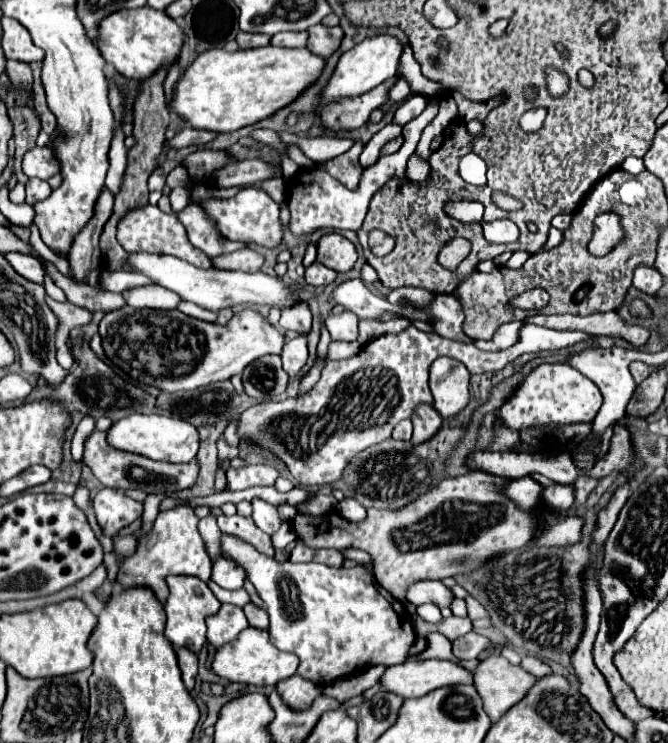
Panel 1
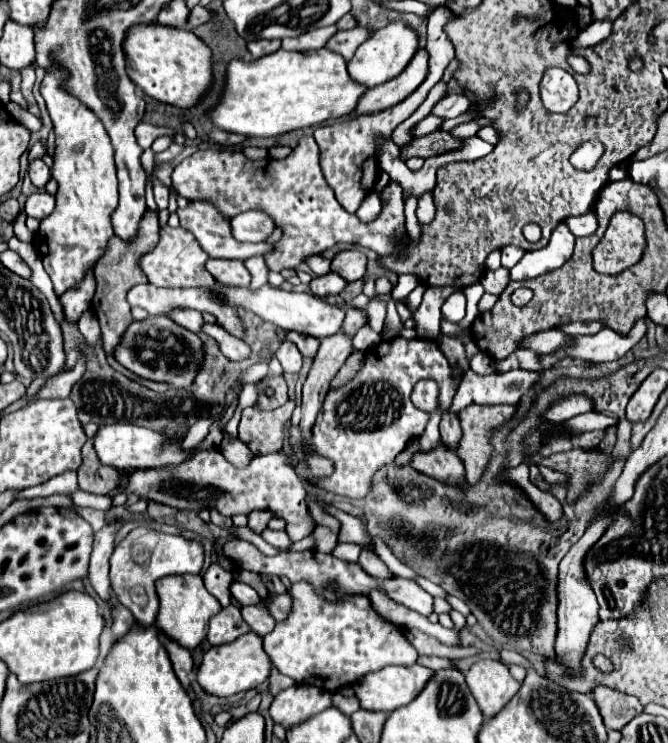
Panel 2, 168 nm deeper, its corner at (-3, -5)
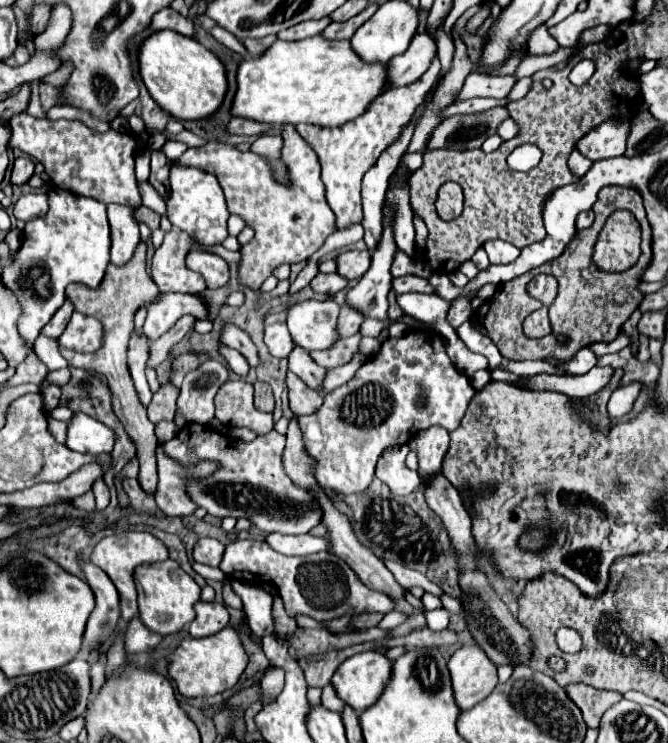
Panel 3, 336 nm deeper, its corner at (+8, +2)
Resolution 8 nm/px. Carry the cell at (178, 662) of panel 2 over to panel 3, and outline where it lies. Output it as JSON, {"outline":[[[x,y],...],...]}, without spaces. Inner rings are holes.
{"outline":[[[139,616],[131,618],[127,628],[125,628],[125,650],[131,652],[149,652],[161,642],[161,636],[151,632],[149,628],[143,626]]]}

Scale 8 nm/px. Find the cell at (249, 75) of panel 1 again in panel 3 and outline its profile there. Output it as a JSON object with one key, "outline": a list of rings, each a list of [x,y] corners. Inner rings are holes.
{"outline":[[[323,36],[305,38],[299,42],[277,40],[263,56],[243,60],[237,70],[237,94],[233,100],[233,114],[245,116],[267,124],[315,124],[315,126],[341,126],[361,116],[369,104],[387,92],[389,64],[367,62],[353,48],[351,40],[325,40]]]}

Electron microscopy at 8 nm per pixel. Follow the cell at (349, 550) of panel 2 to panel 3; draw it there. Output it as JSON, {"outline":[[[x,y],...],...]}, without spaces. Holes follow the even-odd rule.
{"outline":[[[269,534],[267,542],[271,548],[275,548],[281,554],[287,556],[307,556],[315,552],[327,550],[327,540],[317,538],[311,534],[301,534],[301,536],[285,536],[285,534]]]}

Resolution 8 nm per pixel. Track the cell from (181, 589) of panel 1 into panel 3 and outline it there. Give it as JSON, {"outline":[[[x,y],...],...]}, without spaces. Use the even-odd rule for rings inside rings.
{"outline":[[[163,560],[163,562],[155,562],[155,564],[141,564],[135,568],[133,574],[137,592],[139,592],[139,618],[141,622],[161,634],[175,634],[179,632],[185,624],[189,624],[195,616],[195,602],[199,602],[199,594],[201,588],[197,586],[197,582],[181,570],[181,566],[175,560]]]}

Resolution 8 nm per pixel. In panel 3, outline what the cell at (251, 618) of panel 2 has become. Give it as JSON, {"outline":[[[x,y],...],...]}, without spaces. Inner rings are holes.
{"outline":[[[229,578],[223,580],[223,600],[225,600],[227,606],[241,610],[241,598],[233,592],[233,588],[231,588],[231,580],[229,580]]]}

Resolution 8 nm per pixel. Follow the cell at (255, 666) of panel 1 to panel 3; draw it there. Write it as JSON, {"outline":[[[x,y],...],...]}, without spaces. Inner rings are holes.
{"outline":[[[227,626],[209,638],[185,638],[173,652],[171,664],[167,666],[169,678],[175,680],[179,694],[185,698],[215,696],[219,692],[231,690],[247,666],[247,654],[241,646],[237,632]]]}

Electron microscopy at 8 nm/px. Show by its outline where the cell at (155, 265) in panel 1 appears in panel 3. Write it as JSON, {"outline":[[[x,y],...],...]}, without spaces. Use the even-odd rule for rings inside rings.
{"outline":[[[305,300],[289,308],[287,326],[297,346],[307,352],[327,350],[341,340],[337,334],[339,304],[335,300]]]}

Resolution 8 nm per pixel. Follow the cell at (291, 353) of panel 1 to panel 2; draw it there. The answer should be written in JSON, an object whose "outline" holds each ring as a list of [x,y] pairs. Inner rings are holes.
{"outline":[[[284,341],[278,351],[276,351],[276,357],[284,369],[284,373],[300,373],[302,369],[302,355],[298,351],[298,347],[290,341]]]}

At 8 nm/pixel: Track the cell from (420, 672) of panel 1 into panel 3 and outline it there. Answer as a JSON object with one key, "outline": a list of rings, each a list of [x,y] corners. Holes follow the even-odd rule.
{"outline":[[[379,652],[355,654],[337,668],[331,684],[345,704],[349,702],[355,712],[363,712],[369,704],[375,704],[379,692],[383,692],[391,662],[393,660]]]}

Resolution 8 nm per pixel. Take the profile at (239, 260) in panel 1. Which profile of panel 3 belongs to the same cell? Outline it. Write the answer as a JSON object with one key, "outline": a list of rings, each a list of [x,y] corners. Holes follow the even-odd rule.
{"outline":[[[191,248],[185,258],[187,268],[193,272],[199,272],[205,278],[207,288],[221,288],[229,282],[229,268],[227,262],[211,252],[205,252],[201,248]]]}

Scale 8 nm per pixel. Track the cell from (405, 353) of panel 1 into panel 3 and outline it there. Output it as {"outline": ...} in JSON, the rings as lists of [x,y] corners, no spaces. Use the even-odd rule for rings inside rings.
{"outline":[[[407,332],[403,338],[387,338],[381,352],[365,362],[347,384],[331,390],[315,414],[297,418],[305,450],[315,460],[315,480],[321,488],[331,488],[339,494],[359,494],[367,490],[375,478],[375,464],[387,448],[407,444],[411,436],[429,426],[441,426],[449,432],[455,430],[473,396],[475,390],[469,378],[461,376],[449,360],[439,332]]]}

